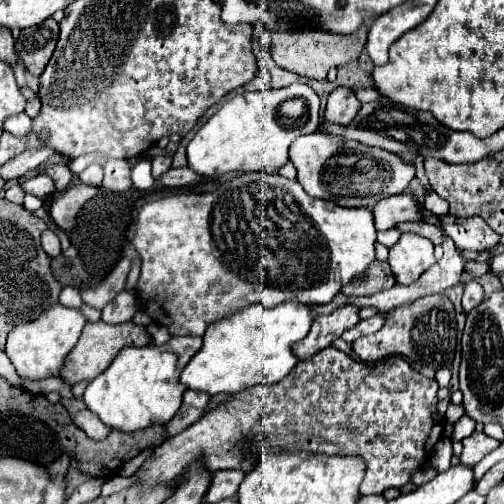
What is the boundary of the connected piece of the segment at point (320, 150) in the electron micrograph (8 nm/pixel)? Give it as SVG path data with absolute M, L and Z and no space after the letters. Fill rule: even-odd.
M319 131L295 139L289 147L289 157L297 167L297 181L311 197L329 199L345 207L373 207L383 197L403 193L415 177L415 165L395 153Z

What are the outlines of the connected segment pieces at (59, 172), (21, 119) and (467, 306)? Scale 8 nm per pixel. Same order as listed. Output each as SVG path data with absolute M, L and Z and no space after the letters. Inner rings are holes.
M67 165L51 167L51 169L47 169L47 175L53 179L53 183L55 183L55 189L57 189L57 191L65 191L65 189L67 189L67 185L71 183L71 179L73 179L73 173L69 171L69 167L67 167Z
M19 113L15 117L5 119L5 131L17 135L17 137L25 137L31 131L31 117L27 113Z
M471 279L465 283L465 293L463 293L463 311L469 313L473 307L477 307L483 301L483 287Z

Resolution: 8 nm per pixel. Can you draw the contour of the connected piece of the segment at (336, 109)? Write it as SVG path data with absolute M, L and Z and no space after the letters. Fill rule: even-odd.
M337 87L335 91L329 93L327 99L327 109L325 109L325 121L337 123L337 125L347 125L355 115L359 113L359 99L355 97L353 89L349 87Z

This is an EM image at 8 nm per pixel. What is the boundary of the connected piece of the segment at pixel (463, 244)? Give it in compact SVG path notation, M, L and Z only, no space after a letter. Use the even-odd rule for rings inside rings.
M453 215L441 217L443 229L455 241L457 249L461 251L483 251L497 245L499 235L489 229L489 225L479 217L459 219Z

